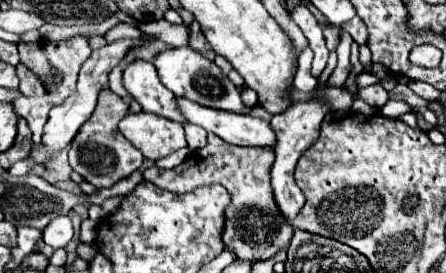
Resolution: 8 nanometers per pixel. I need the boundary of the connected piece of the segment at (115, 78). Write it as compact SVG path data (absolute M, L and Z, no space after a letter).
M120 65L112 69L112 73L110 73L110 89L112 89L116 95L120 95L122 99L128 99L128 93L126 93L126 89L124 89L124 85L122 85L122 73L124 73L124 69L122 69Z

